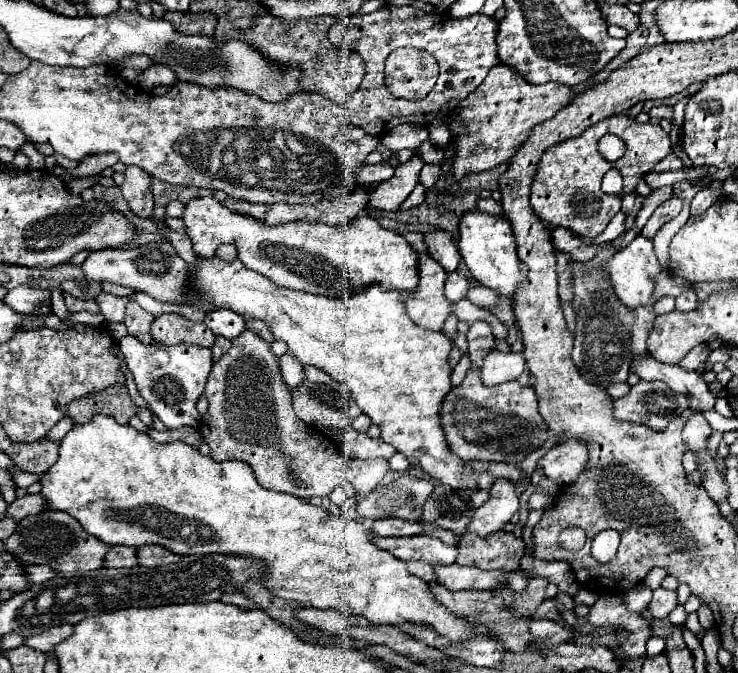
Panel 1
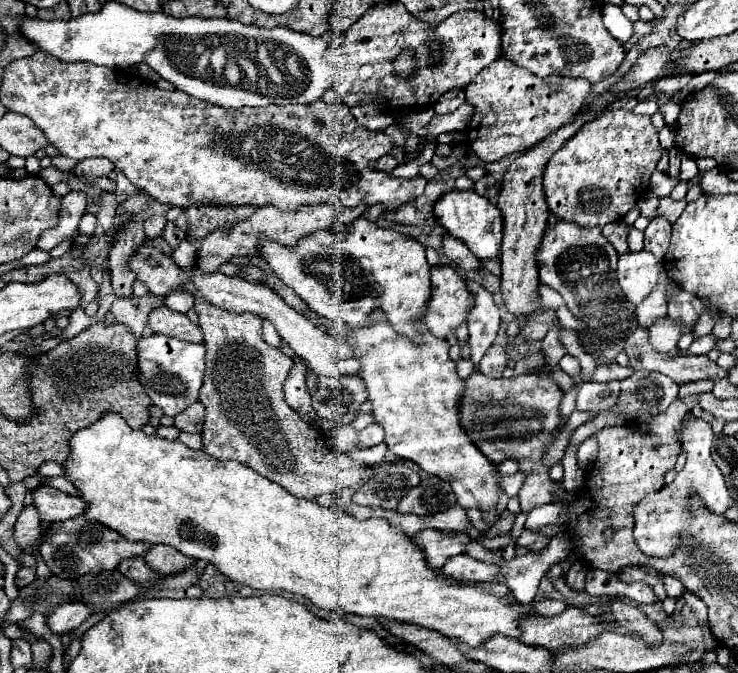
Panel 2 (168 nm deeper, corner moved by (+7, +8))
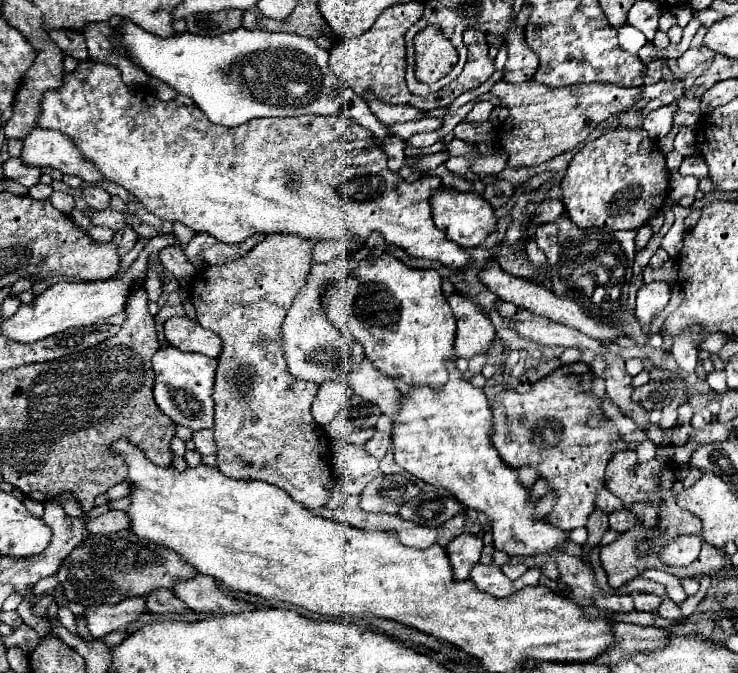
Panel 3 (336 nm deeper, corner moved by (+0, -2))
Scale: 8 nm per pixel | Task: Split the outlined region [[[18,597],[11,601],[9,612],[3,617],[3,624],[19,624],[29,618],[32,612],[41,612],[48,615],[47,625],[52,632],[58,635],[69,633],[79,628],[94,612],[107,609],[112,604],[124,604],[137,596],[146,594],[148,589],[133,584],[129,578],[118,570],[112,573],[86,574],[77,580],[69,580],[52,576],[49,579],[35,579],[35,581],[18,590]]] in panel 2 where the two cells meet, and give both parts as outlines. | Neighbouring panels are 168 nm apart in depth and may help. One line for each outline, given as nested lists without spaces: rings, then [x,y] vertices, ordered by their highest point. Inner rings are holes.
[[[118,569],[112,571],[112,573],[86,574],[85,577],[77,580],[58,578],[54,575],[49,579],[36,578],[33,583],[20,588],[18,591],[18,597],[11,601],[10,610],[3,617],[3,624],[19,624],[22,620],[29,618],[32,612],[47,614],[48,611],[55,611],[61,603],[69,601],[88,603],[95,611],[101,611],[112,606],[112,604],[128,603],[137,596],[146,594],[148,589],[133,584]]]
[[[64,602],[48,615],[47,625],[52,632],[63,635],[79,628],[94,612],[97,611],[88,603]]]

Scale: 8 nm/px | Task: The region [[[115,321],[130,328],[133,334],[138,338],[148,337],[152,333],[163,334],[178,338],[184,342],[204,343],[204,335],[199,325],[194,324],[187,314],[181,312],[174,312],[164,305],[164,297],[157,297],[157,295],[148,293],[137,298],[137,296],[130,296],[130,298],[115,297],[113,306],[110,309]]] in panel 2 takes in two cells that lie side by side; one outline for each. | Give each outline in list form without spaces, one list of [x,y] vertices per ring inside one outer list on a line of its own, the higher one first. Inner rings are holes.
[[[148,293],[137,298],[115,297],[113,306],[110,309],[115,321],[130,328],[138,338],[152,335],[148,326],[148,316],[157,307],[164,306],[164,297]]]
[[[165,305],[153,309],[148,316],[148,326],[152,333],[172,336],[184,342],[204,343],[199,325],[194,324],[186,313],[174,312]]]

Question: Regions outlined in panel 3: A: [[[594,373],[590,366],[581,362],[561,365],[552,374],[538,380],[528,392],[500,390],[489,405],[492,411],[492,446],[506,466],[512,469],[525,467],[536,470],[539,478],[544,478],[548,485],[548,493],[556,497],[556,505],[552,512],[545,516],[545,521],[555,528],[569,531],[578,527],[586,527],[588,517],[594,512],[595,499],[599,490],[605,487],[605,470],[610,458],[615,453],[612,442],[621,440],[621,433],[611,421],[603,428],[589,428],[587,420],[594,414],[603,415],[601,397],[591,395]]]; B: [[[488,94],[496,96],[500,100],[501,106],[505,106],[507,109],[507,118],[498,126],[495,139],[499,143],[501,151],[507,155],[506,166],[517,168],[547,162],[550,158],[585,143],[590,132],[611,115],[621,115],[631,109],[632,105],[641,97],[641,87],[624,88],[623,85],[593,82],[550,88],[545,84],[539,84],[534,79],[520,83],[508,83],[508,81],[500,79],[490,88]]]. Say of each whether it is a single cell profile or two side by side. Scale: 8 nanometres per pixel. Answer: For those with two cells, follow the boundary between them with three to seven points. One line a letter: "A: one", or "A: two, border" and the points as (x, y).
A: one
B: one

